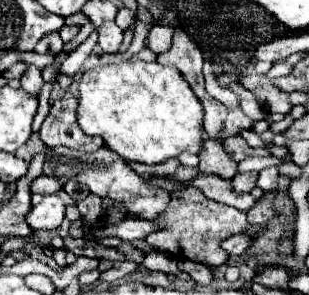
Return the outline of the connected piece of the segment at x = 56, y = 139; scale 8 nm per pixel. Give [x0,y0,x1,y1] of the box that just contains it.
[40,91,104,153]

